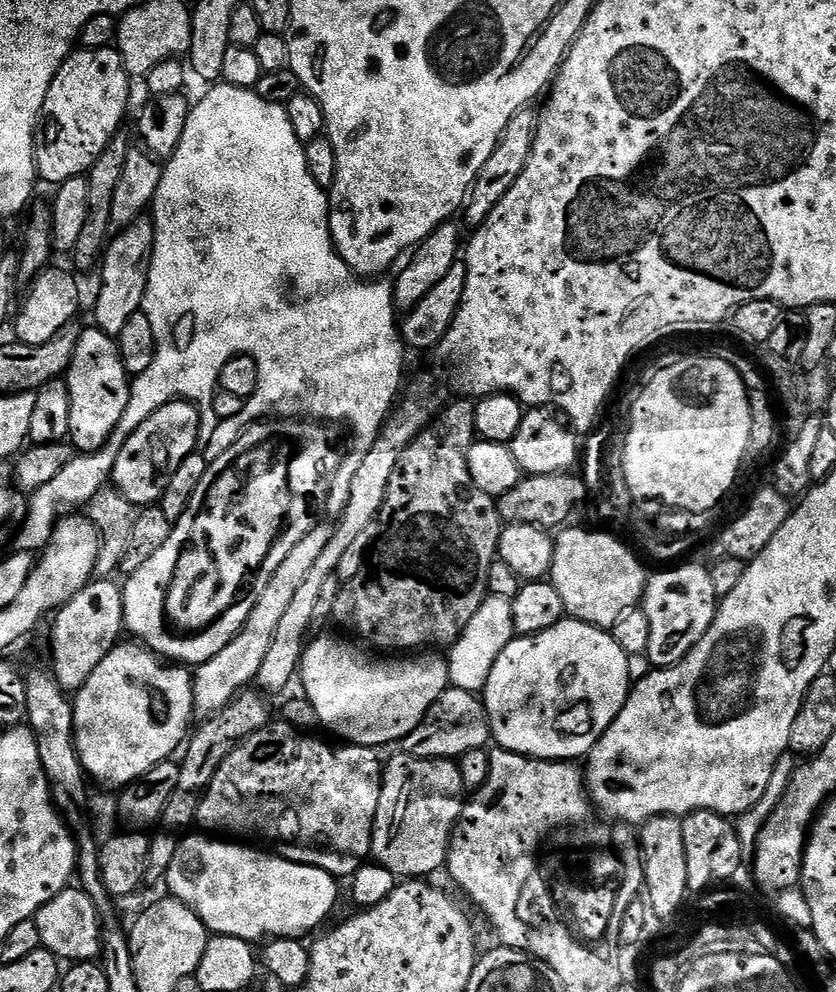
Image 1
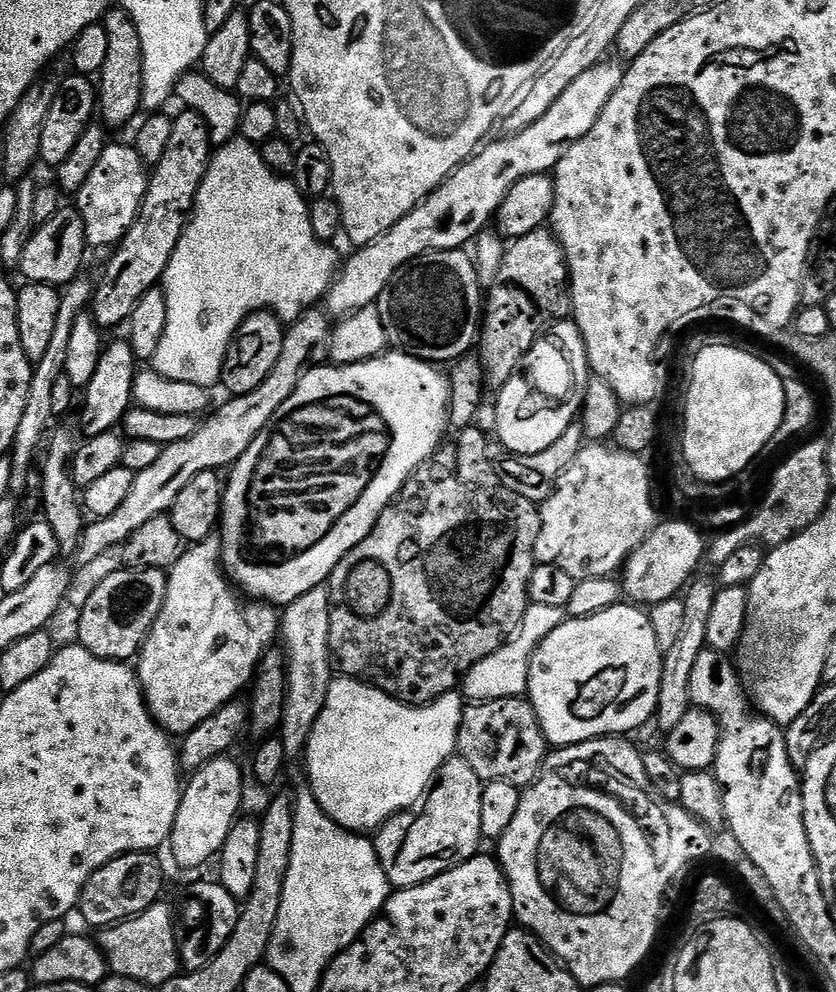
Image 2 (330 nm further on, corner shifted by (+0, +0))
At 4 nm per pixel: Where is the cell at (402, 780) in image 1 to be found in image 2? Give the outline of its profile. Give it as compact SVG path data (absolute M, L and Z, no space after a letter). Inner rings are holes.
M456 754L440 767L418 810L399 812L380 825L374 836L376 853L393 889L425 884L481 851L483 793L484 784L478 774Z

